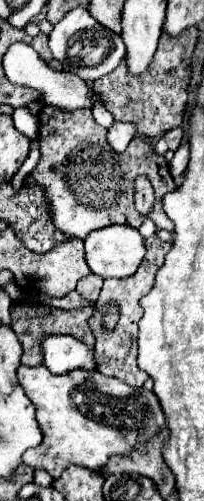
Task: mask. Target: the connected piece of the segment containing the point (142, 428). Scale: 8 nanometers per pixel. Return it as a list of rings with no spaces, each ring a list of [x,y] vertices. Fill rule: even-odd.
[[[20,366],[18,380],[22,388],[26,390],[26,396],[34,400],[36,420],[44,434],[42,444],[34,450],[28,450],[22,456],[22,462],[30,468],[46,470],[54,480],[62,474],[62,470],[68,464],[78,464],[98,472],[108,464],[112,456],[130,456],[130,452],[134,452],[134,448],[140,442],[152,440],[154,436],[158,436],[162,428],[166,428],[166,418],[164,418],[160,400],[158,396],[154,396],[152,390],[130,388],[128,384],[122,384],[118,378],[102,376],[102,372],[98,370],[74,370],[64,376],[54,376],[44,366],[34,366],[34,368]]]

